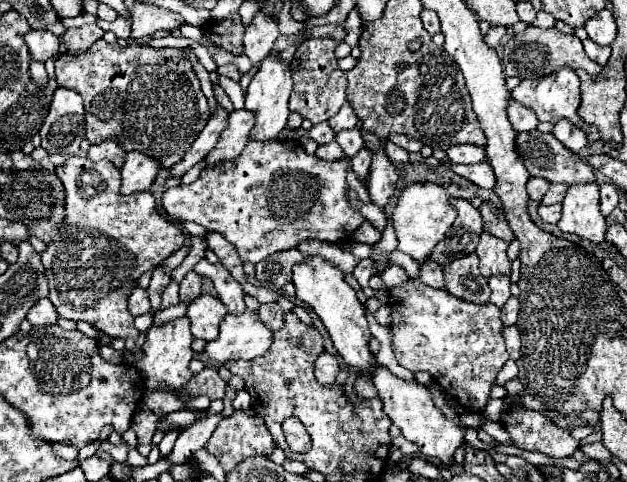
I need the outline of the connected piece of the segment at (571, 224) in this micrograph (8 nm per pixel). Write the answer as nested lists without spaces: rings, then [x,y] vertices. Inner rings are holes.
[[[596,182],[570,186],[562,206],[564,210],[558,222],[558,228],[562,232],[572,232],[596,244],[606,240],[606,218],[600,214],[600,208],[598,208]]]

